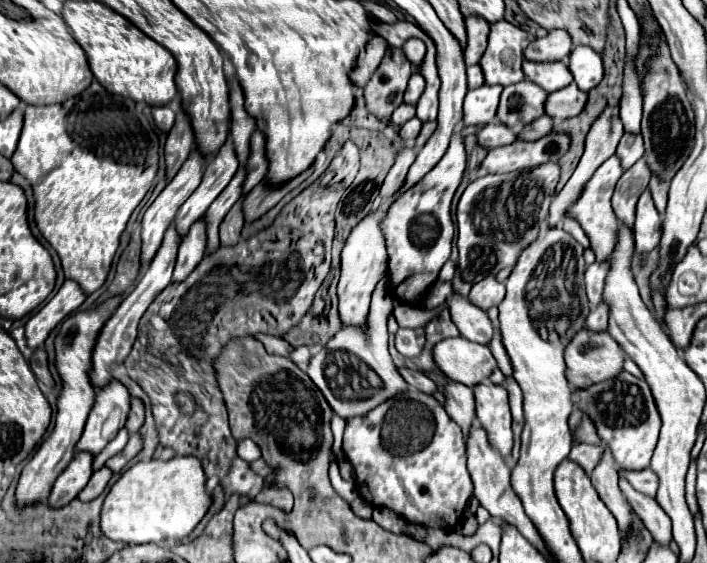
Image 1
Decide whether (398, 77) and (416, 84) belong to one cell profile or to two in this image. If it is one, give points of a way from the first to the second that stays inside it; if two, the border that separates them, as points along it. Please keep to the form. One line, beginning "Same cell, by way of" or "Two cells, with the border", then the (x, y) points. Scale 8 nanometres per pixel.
Two cells, with the border (403, 102), (403, 96), (410, 75), (413, 72), (415, 72)

